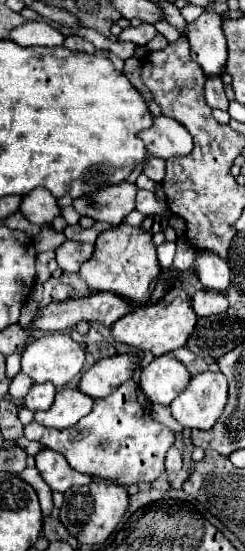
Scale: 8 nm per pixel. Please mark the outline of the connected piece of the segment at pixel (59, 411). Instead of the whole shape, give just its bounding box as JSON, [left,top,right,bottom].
[35,390,93,428]

